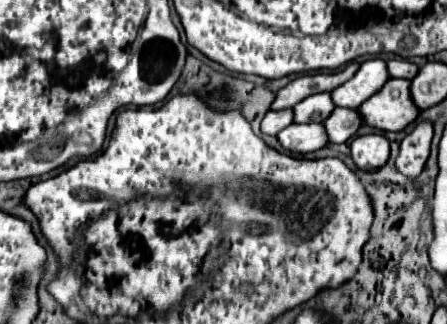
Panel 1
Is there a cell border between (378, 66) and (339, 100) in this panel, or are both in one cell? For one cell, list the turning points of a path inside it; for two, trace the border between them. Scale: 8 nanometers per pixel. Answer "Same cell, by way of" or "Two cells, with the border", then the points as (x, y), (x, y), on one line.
Same cell, by way of (356, 97)

